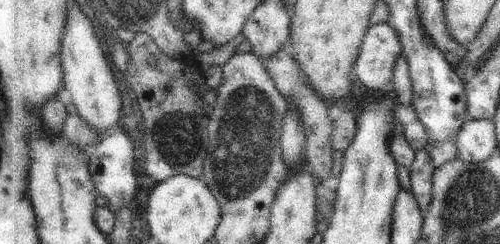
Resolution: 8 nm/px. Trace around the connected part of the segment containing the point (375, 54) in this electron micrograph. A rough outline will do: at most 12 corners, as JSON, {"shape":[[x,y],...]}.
{"shape":[[389,23],[371,26],[354,75],[374,91],[391,90],[404,55]]}

